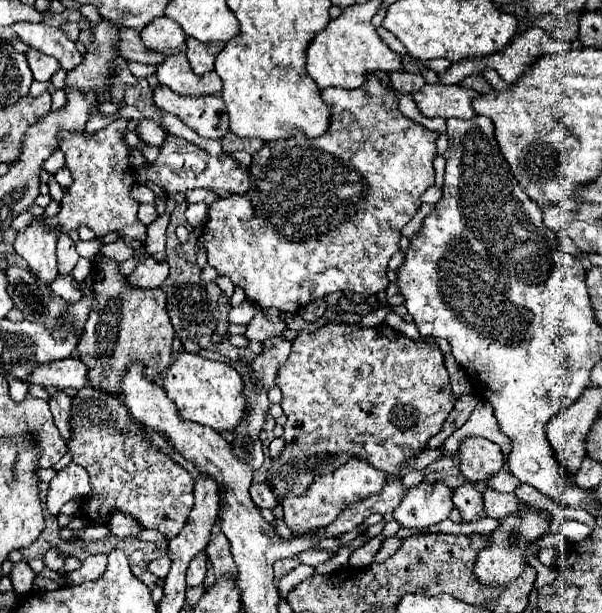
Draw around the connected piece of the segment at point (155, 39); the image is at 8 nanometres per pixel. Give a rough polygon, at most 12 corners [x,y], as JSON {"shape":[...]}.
{"shape":[[168,17],[150,21],[146,47],[174,55],[186,51],[186,33]]}

